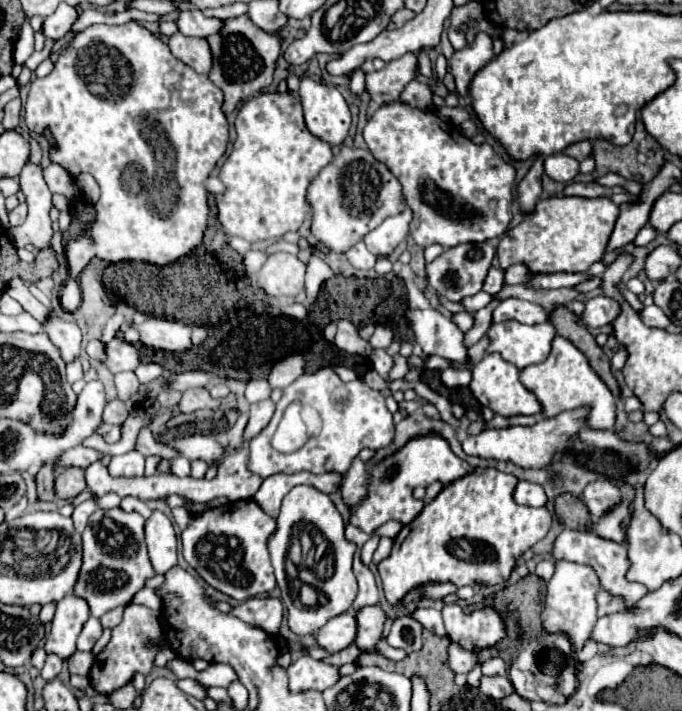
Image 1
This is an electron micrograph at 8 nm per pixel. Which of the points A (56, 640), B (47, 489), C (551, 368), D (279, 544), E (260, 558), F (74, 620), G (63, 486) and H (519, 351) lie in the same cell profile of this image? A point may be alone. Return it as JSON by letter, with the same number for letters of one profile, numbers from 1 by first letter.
{"A":1,"B":2,"C":3,"D":4,"E":5,"F":1,"G":6,"H":7}

